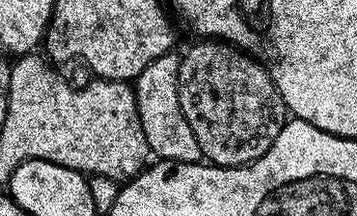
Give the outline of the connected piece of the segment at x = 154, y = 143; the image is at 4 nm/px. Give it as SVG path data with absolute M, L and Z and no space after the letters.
M170 51L155 58L138 74L134 81L138 119L153 157L173 160L175 164L198 164L202 160L198 138L194 138L194 130L190 130L190 122L186 122L186 114L182 114L178 102L179 65L180 56Z

